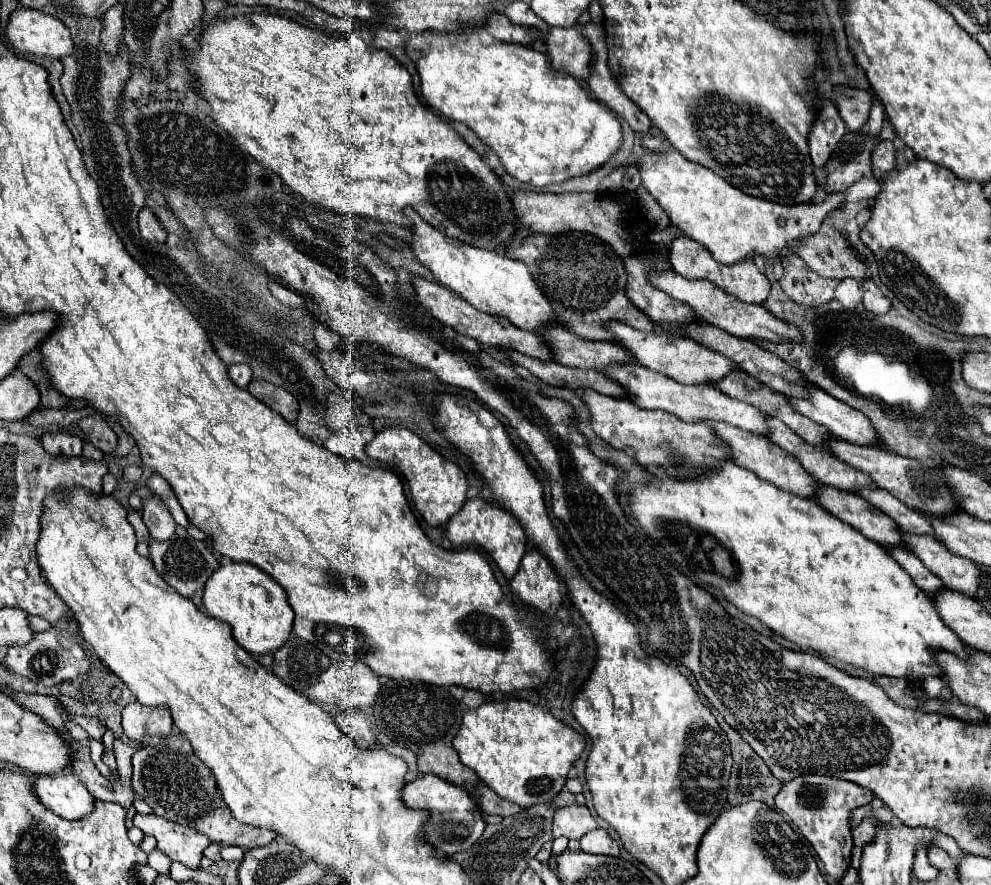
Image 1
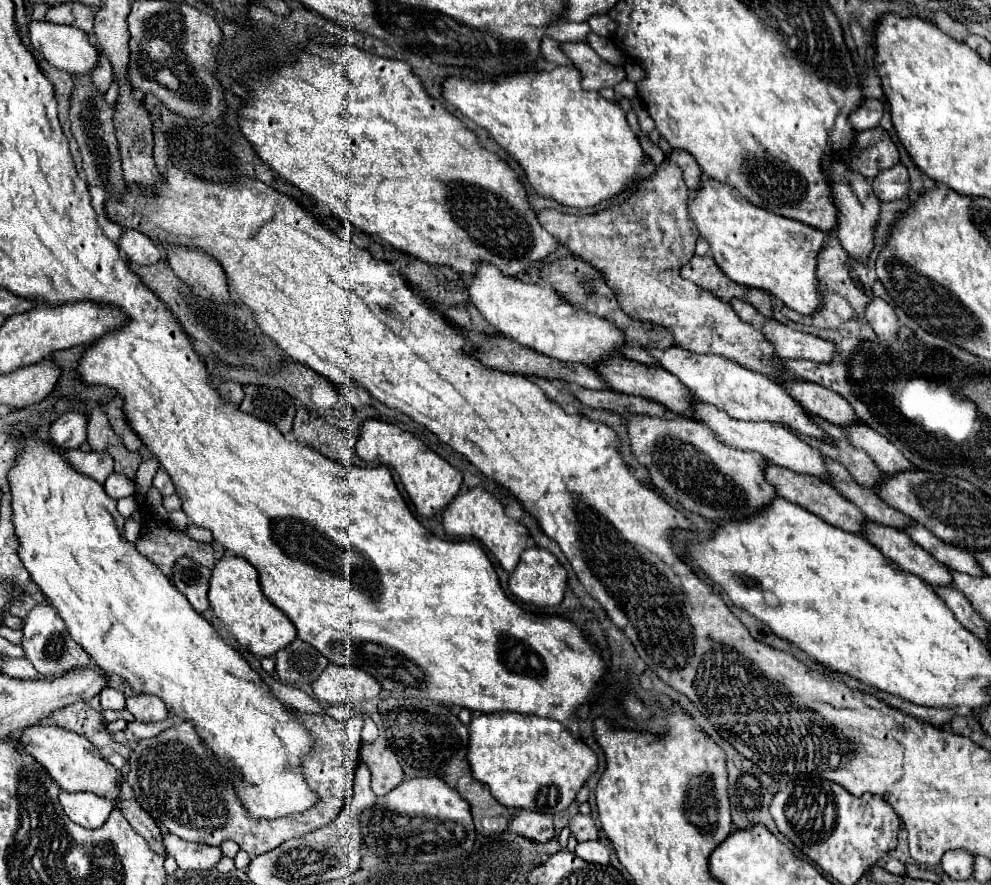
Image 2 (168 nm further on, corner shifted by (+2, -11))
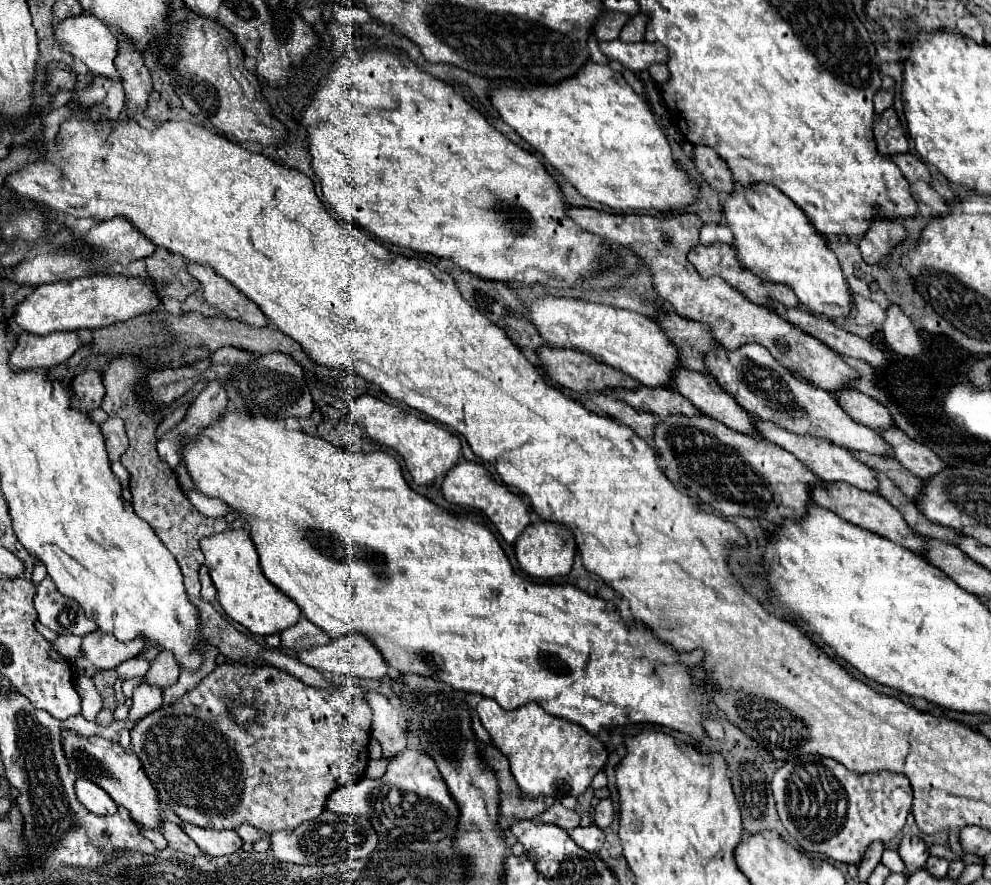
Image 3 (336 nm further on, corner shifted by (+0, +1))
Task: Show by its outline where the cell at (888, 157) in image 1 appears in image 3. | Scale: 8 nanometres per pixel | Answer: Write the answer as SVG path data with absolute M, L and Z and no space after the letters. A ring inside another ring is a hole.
M906 152L906 154L894 156L892 162L902 170L904 178L906 178L910 184L914 184L914 182L918 182L918 180L930 182L930 170L928 170L928 166L926 166L920 158L916 158L916 156L912 156L912 154Z

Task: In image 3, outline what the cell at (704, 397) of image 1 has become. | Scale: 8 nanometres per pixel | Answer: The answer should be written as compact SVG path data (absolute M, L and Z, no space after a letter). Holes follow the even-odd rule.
M756 418L756 428L760 430L762 436L766 436L766 440L774 440L774 444L778 444L780 448L786 448L798 460L802 460L822 482L846 482L846 484L852 484L866 492L878 492L876 472L870 466L862 464L858 458L854 458L846 448L834 446L828 440L820 440L820 438L812 438L812 436L796 436L796 434L792 434L784 428L778 428L772 422L764 422L760 418Z

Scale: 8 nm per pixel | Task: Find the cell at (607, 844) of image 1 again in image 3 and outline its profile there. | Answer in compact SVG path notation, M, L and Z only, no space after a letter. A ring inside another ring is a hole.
M578 826L568 830L568 834L586 852L596 852L604 844L604 832L598 826L588 826L588 828Z

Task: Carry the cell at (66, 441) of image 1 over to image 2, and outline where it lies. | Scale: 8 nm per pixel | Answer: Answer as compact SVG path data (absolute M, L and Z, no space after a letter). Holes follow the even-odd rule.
M68 412L50 426L50 442L60 450L80 448L86 442L86 416Z

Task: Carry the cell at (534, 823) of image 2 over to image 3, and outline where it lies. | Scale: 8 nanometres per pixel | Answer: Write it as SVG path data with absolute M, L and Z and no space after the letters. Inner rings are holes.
M556 802L554 806L550 806L550 810L546 810L544 814L538 816L540 822L548 822L548 824L558 824L560 828L568 830L580 824L580 814L574 810L564 808L560 802Z

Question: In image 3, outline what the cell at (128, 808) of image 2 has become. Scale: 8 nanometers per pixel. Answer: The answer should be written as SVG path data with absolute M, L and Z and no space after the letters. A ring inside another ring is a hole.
M162 822L160 832L164 834L166 842L172 848L176 848L176 850L180 850L184 854L202 854L202 850L194 844L194 840L190 840L190 836L186 836L182 832L182 828L178 824L174 824L174 822Z

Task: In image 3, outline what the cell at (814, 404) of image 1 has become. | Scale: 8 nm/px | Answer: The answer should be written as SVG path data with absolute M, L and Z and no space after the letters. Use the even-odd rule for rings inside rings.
M890 428L880 434L894 448L894 458L904 468L908 468L912 474L920 476L922 480L932 478L940 470L946 468L946 464L940 460L940 456L936 452L932 452L924 444L908 438L900 428Z

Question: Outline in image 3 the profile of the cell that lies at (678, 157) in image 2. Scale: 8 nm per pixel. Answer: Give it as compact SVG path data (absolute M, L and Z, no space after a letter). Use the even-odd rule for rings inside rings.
M696 146L694 148L694 162L698 168L698 174L702 176L704 182L708 182L716 192L732 192L734 190L734 176L728 168L728 164L716 156L712 148L706 146Z

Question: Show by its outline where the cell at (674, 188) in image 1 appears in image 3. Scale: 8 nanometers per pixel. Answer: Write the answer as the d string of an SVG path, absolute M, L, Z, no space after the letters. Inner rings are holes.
M770 184L754 188L738 186L724 202L724 224L734 232L734 248L744 268L768 282L784 282L792 286L798 300L812 312L824 314L828 320L850 316L854 298L838 258L830 252L824 236L806 222L800 208Z

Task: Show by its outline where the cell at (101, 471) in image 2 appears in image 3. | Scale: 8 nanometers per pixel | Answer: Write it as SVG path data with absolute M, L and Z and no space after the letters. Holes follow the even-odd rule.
M110 416L104 424L102 424L102 434L106 438L106 450L110 456L110 462L116 462L124 450L128 448L128 436L122 424L122 418L118 416Z

